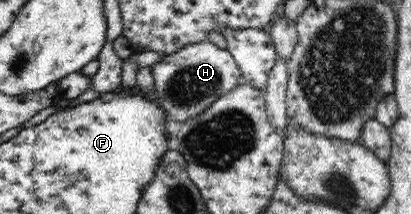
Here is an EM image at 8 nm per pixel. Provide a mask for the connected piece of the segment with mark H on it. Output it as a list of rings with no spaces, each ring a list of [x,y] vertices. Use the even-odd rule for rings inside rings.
[[[209,41],[188,44],[180,51],[163,57],[151,66],[150,72],[154,80],[154,100],[161,113],[165,113],[166,122],[177,124],[205,112],[220,96],[233,90],[242,75],[232,54]]]

